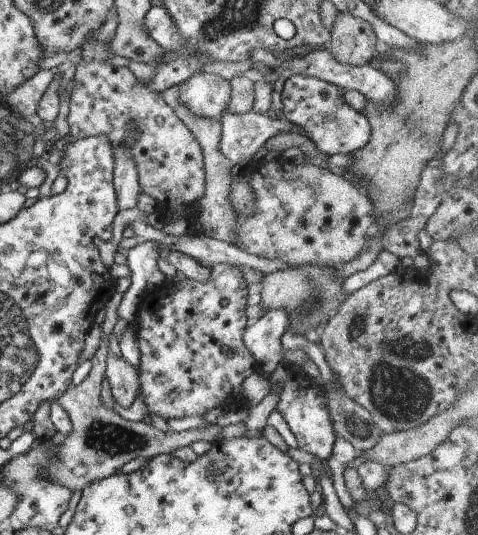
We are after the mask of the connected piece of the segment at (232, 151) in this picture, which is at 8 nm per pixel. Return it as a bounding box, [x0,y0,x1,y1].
[220,110,300,163]

